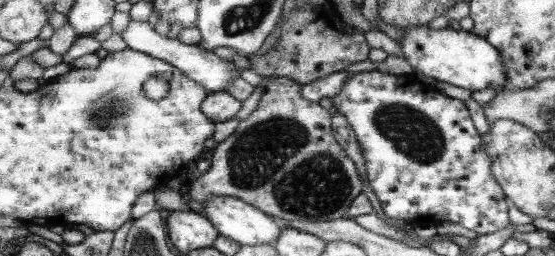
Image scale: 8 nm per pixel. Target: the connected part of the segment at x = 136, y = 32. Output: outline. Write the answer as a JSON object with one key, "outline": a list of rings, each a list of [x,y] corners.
{"outline":[[[131,19],[127,28],[120,35],[127,43],[127,48],[142,51],[151,57],[160,58],[161,61],[167,61],[169,64],[177,66],[181,73],[203,86],[207,92],[225,91],[229,80],[233,80],[239,73],[233,61],[230,62],[217,56],[215,51],[207,51],[197,45],[182,43],[177,38],[167,38],[167,36],[160,35],[155,32],[148,21],[133,21]]]}

